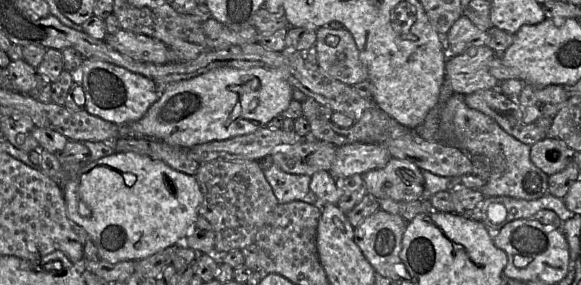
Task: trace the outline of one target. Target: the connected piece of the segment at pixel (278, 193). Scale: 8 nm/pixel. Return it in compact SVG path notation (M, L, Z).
M272 161L263 169L263 173L279 204L302 201L319 205L310 189L310 176L286 173Z

